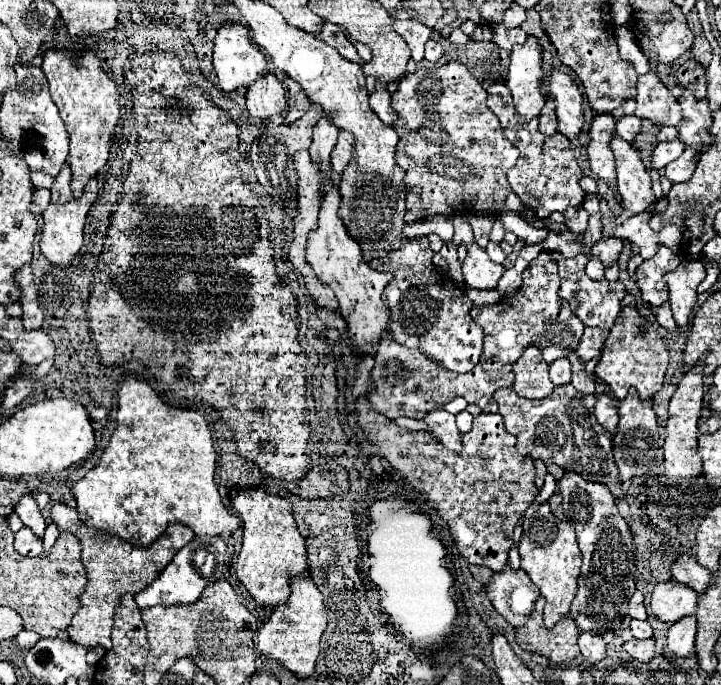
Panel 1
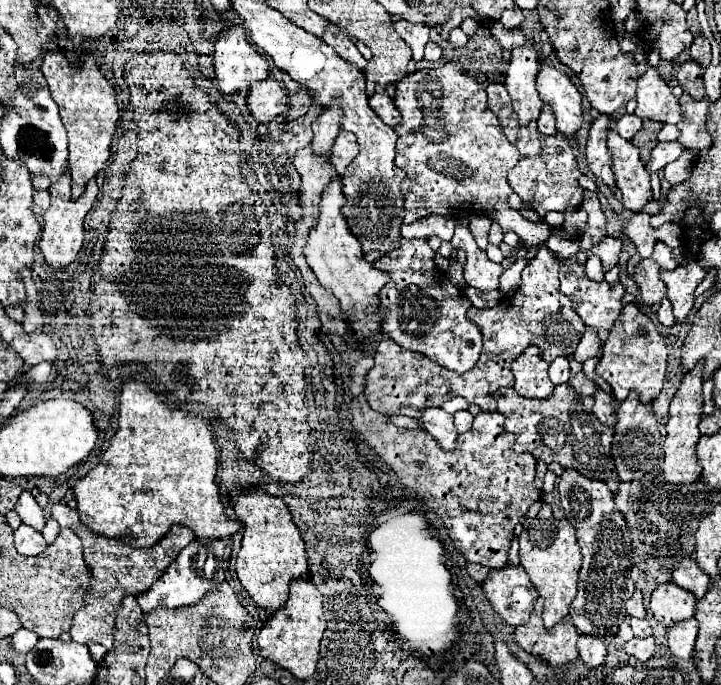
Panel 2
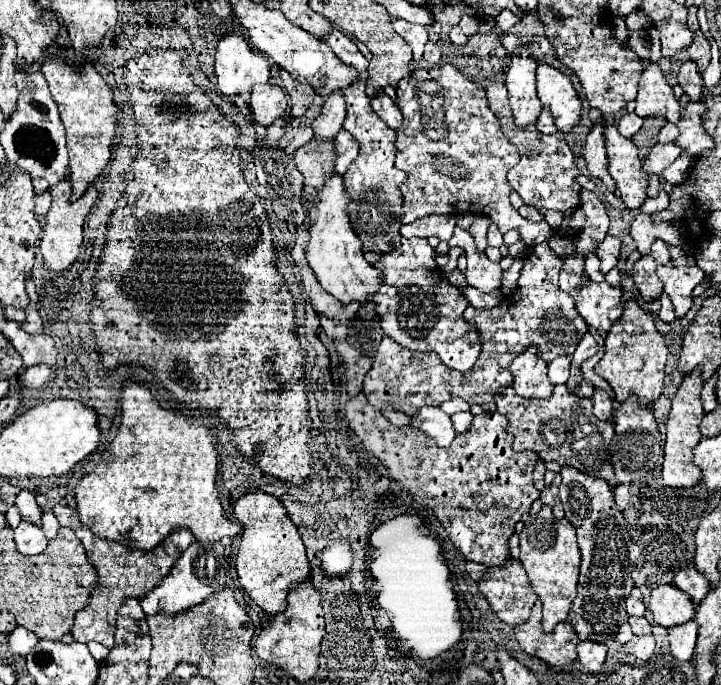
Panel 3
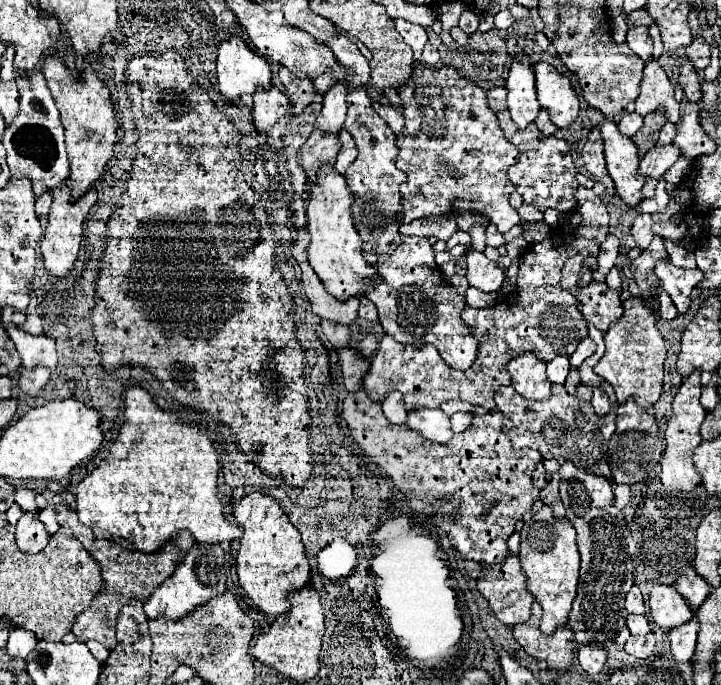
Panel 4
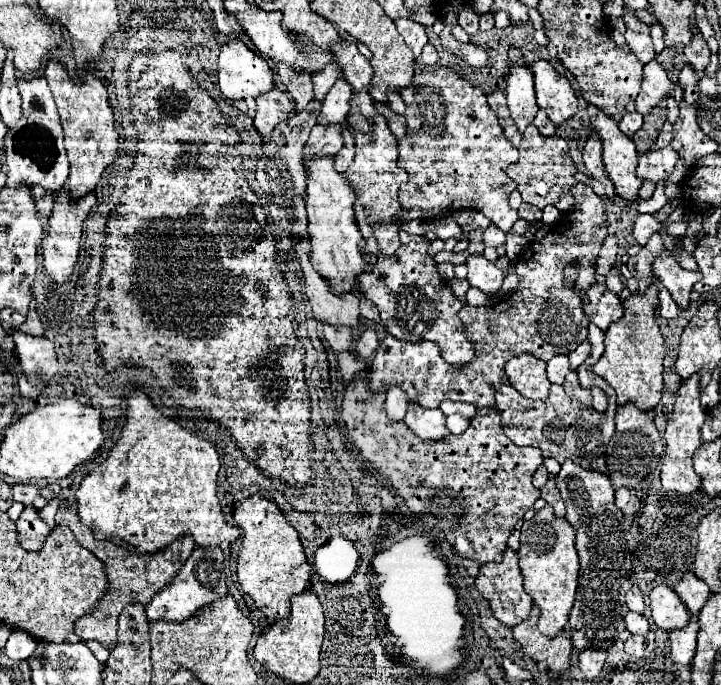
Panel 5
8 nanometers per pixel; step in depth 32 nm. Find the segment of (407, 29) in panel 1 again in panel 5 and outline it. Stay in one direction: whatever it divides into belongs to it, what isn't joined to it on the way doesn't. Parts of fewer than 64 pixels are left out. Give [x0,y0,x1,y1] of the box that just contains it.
[396,18,428,56]

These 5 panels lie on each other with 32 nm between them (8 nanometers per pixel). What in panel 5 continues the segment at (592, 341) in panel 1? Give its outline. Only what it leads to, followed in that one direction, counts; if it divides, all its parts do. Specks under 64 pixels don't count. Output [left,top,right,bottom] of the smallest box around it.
[568,340,590,370]

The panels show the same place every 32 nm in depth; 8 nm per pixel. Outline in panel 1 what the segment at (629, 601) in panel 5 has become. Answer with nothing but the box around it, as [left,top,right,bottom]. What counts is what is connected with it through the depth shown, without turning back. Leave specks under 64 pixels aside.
[628,592,646,620]

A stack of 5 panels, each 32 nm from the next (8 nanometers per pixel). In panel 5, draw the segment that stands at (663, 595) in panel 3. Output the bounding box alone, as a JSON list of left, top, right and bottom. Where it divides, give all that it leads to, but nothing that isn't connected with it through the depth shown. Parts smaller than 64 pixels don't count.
[650,586,690,628]

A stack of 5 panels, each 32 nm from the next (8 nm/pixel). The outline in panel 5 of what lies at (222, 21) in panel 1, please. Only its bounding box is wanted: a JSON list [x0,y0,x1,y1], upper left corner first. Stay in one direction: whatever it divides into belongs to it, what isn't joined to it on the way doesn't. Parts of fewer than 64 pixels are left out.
[218,40,274,100]

